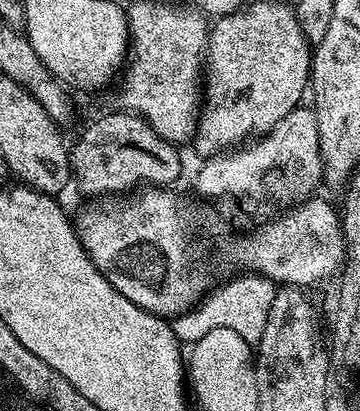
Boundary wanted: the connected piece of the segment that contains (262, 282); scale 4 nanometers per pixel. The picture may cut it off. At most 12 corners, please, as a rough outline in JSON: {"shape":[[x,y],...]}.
{"shape":[[261,274],[216,285],[171,331],[194,344],[229,328],[259,343],[277,286]]}

